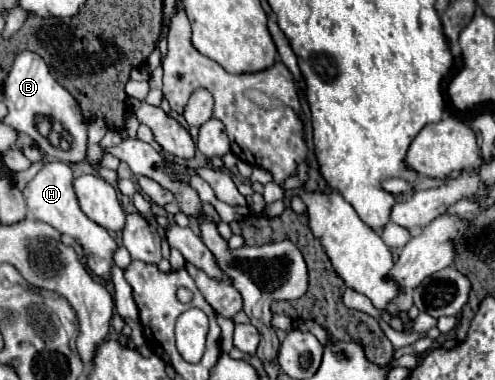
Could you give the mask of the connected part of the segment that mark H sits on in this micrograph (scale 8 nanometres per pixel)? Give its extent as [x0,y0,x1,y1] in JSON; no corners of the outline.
[22,161,116,279]

